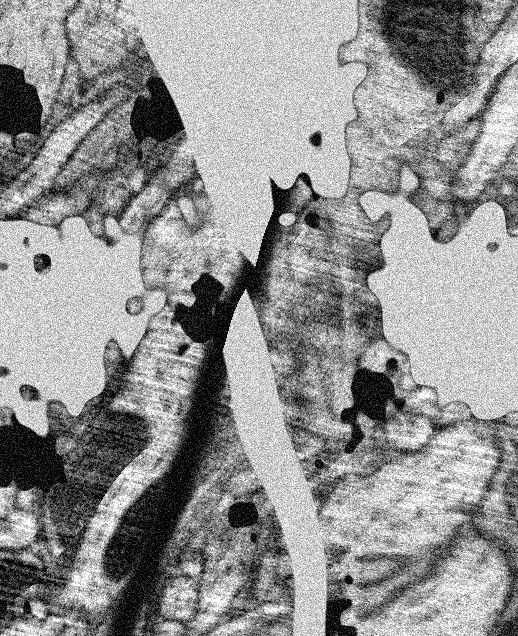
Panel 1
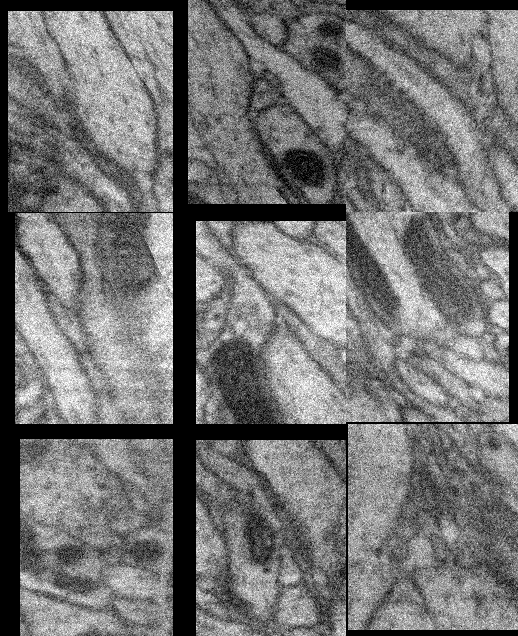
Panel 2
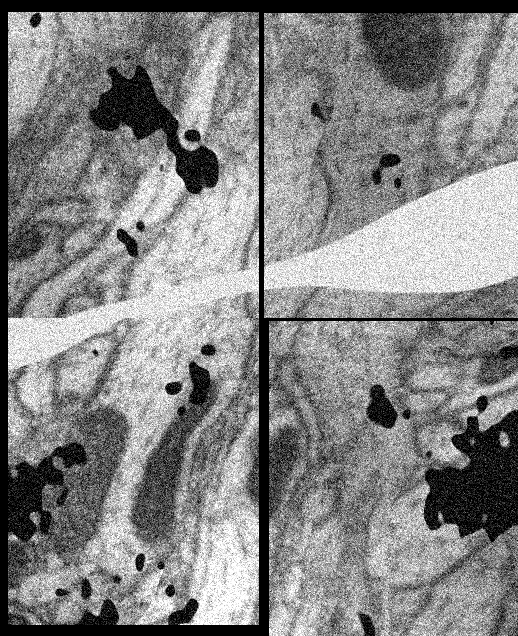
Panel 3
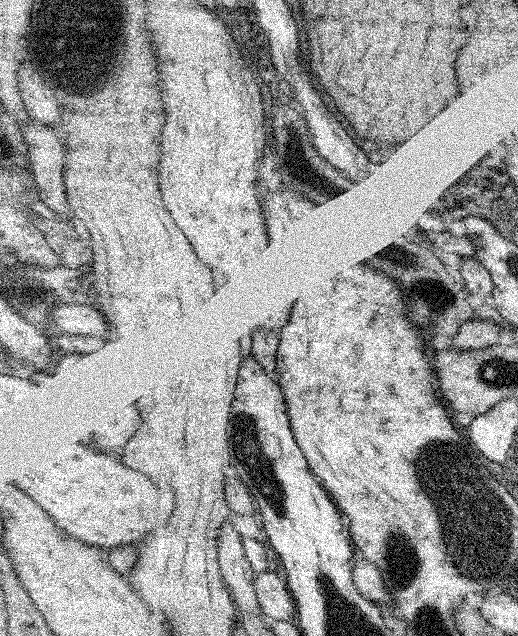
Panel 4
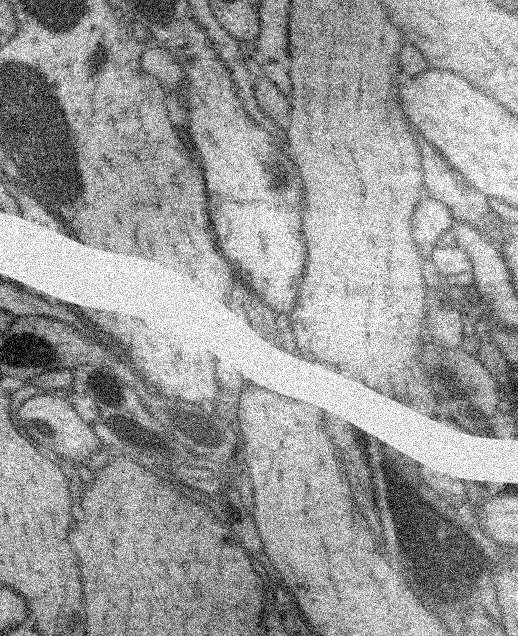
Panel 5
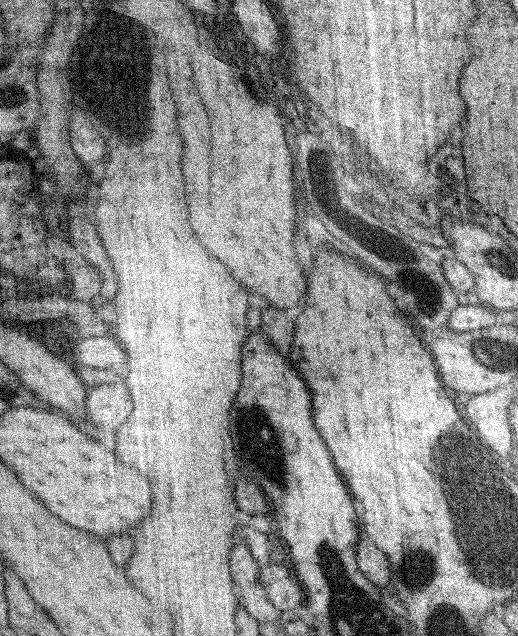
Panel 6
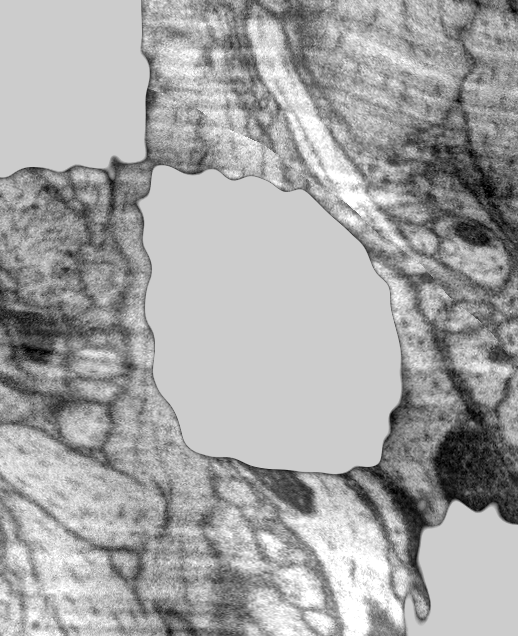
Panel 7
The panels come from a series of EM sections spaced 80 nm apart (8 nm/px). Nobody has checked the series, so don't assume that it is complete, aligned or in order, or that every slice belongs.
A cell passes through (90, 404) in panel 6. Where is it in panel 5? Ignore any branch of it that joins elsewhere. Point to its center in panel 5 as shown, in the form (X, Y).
(433, 218)

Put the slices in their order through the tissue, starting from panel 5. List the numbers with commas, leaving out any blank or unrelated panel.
5, 6, 4, 7, 3, 1, 2

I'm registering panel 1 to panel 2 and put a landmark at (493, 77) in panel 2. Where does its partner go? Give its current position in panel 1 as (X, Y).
(58, 78)

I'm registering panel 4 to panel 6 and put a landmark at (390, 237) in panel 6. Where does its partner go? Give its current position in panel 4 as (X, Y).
(401, 245)

